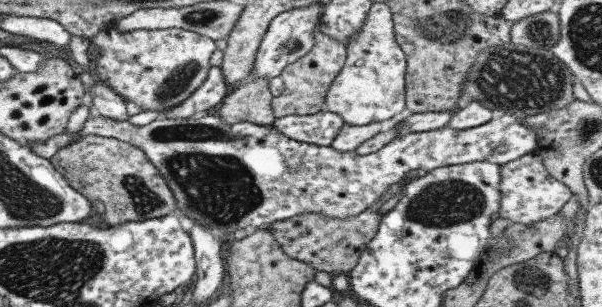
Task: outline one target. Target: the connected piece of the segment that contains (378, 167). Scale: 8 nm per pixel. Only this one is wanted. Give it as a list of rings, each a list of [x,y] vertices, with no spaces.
[[[93,108],[82,124],[79,134],[68,136],[66,131],[56,137],[48,138],[42,143],[30,143],[28,149],[42,157],[49,159],[56,151],[64,148],[68,143],[76,141],[86,135],[98,135],[104,138],[114,138],[125,141],[142,150],[148,162],[165,179],[170,188],[175,205],[192,222],[204,226],[210,231],[220,229],[220,233],[229,238],[236,230],[243,228],[267,228],[268,225],[288,219],[301,213],[321,213],[326,218],[342,220],[358,215],[368,209],[391,186],[402,179],[404,173],[418,170],[421,174],[427,171],[448,165],[459,165],[469,162],[485,162],[502,166],[514,162],[516,159],[530,153],[535,153],[538,147],[537,133],[526,125],[520,124],[520,119],[512,115],[502,115],[499,119],[490,121],[478,127],[466,130],[453,128],[439,128],[438,130],[404,133],[386,143],[380,150],[369,155],[356,155],[354,151],[342,153],[332,151],[330,147],[314,146],[311,143],[302,143],[286,138],[271,125],[262,126],[248,121],[224,124],[220,118],[208,114],[188,117],[173,121],[160,119],[152,121],[142,127],[132,126],[128,121],[116,122],[110,118],[102,118]]]

